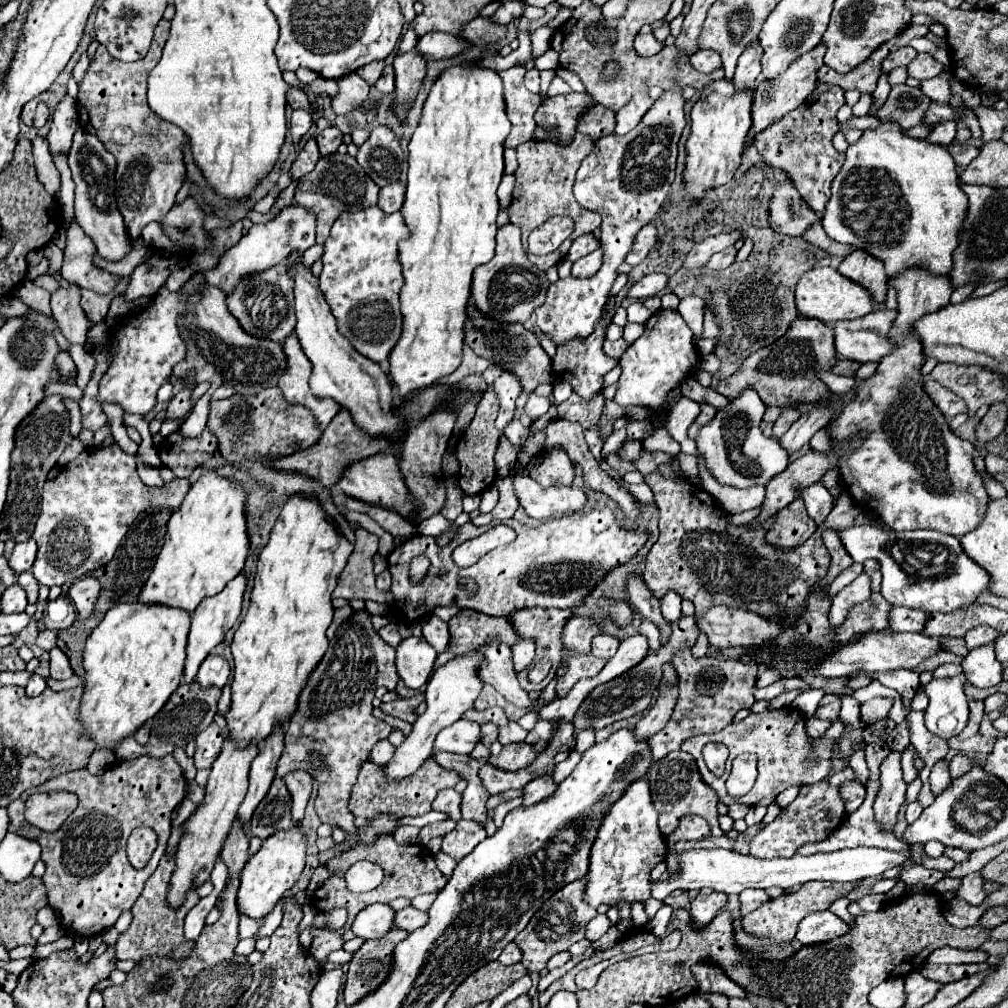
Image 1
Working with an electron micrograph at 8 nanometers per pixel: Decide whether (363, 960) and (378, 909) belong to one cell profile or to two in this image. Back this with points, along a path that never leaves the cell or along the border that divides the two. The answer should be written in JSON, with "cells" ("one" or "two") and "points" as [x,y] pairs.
{"cells":"two","points":[[365,940],[379,939],[385,937],[385,934],[388,934],[393,928],[396,927]]}

